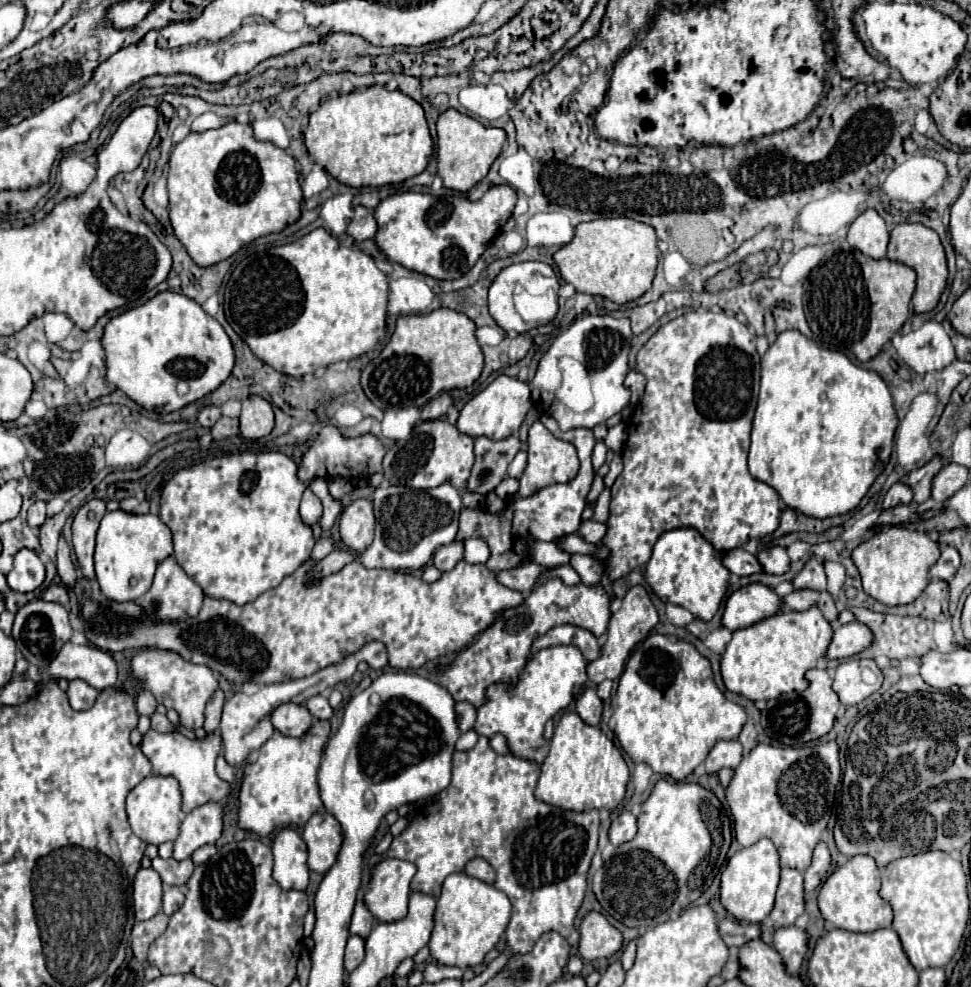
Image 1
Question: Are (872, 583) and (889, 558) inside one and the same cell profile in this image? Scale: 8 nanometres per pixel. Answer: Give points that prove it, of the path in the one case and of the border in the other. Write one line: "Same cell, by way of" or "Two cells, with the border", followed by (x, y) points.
Same cell, by way of (873, 565)

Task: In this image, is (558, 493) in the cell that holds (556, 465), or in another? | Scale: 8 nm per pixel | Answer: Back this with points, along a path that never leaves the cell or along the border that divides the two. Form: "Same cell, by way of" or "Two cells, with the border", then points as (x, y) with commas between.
Two cells, with the border (539, 492), (539, 490), (547, 488), (547, 486), (572, 481), (572, 479), (575, 478), (575, 476), (577, 475), (577, 472)

